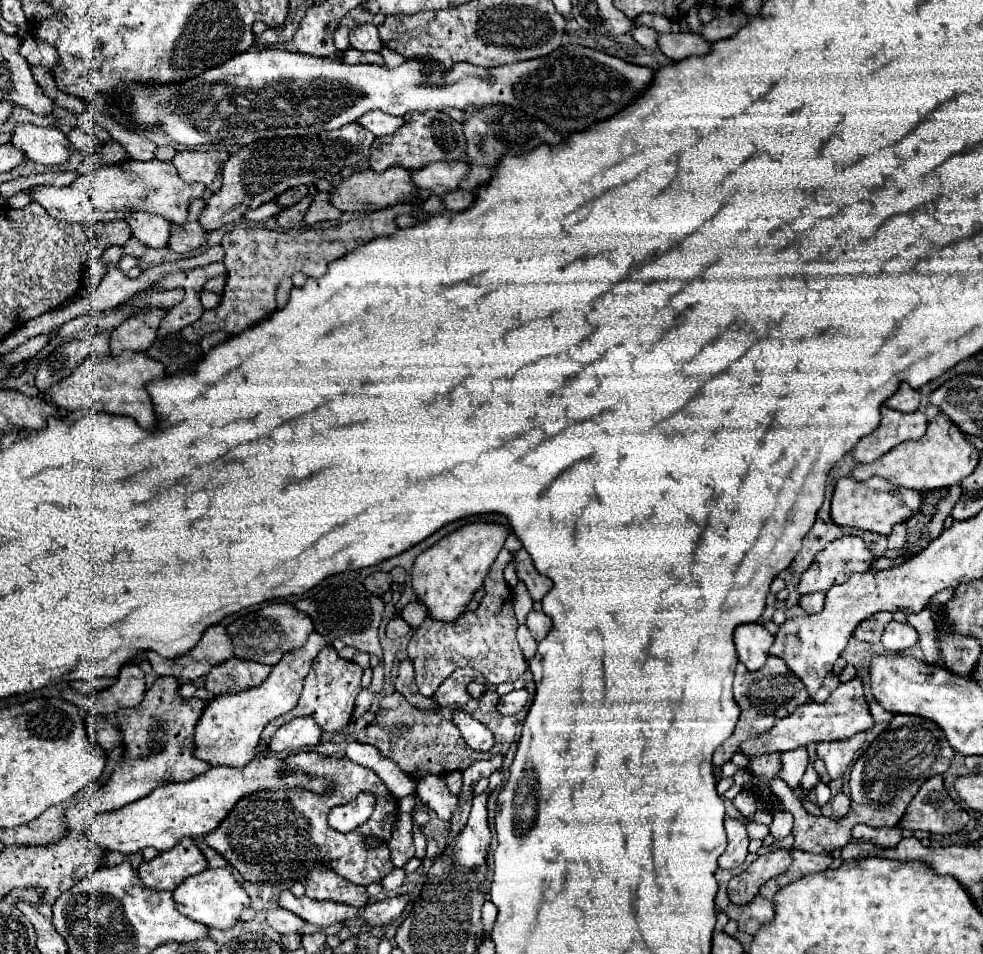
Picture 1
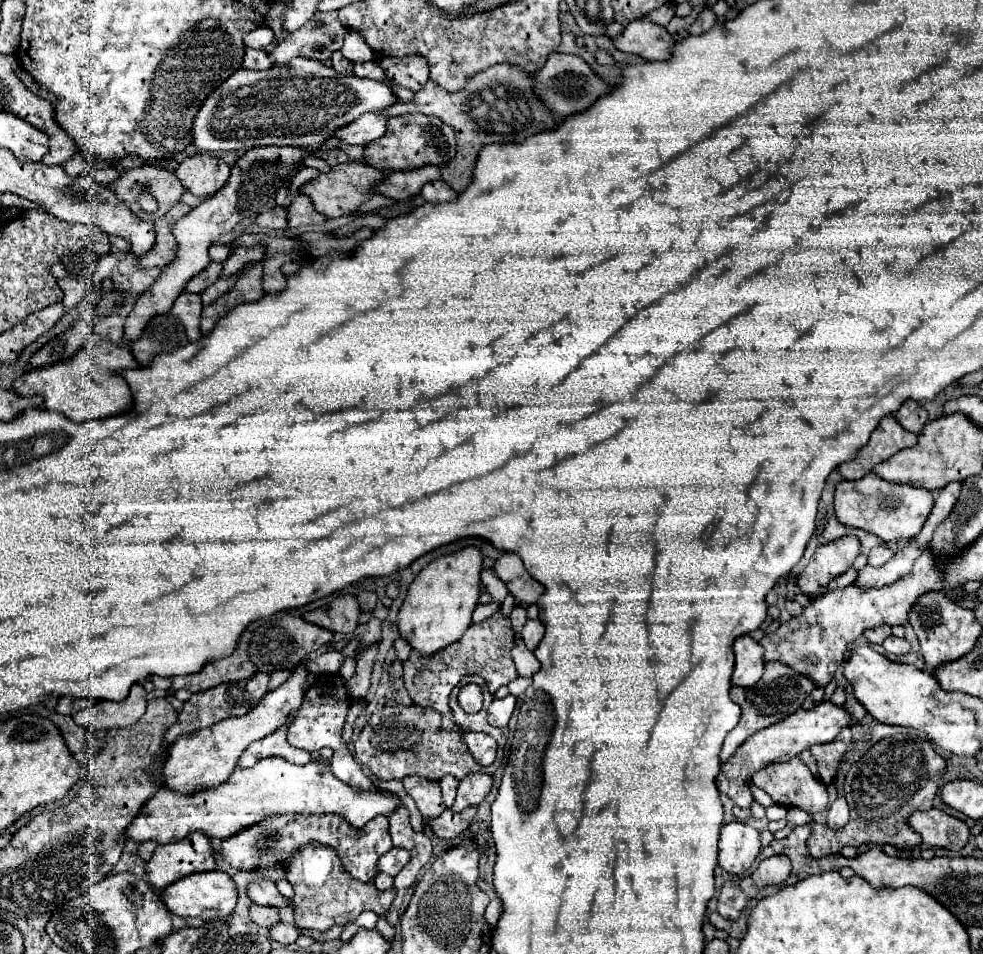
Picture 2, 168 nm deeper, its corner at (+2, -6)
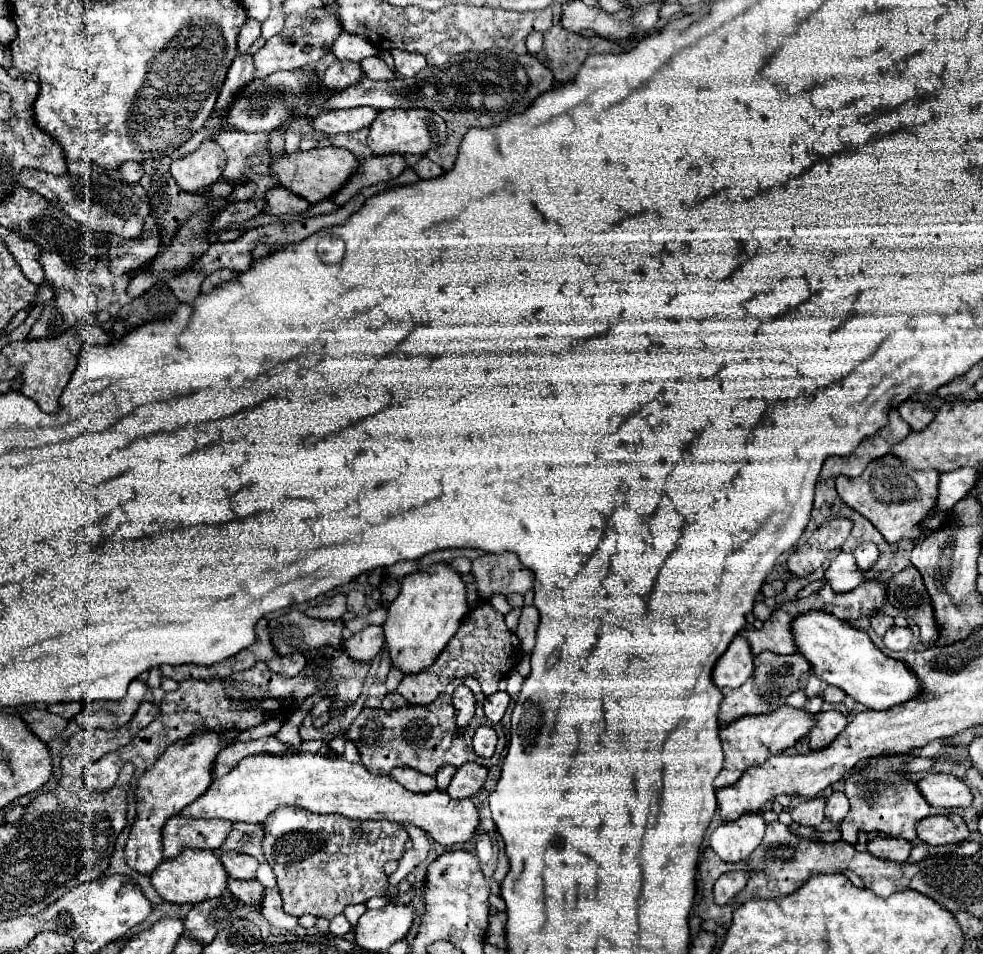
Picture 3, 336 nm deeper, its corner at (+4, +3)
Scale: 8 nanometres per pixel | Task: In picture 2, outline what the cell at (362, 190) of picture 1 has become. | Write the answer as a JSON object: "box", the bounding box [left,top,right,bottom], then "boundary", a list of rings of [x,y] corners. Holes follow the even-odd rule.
{"box":[301,163,385,219],"boundary":[[[345,163],[345,165],[337,165],[333,167],[329,173],[321,173],[317,179],[311,179],[309,183],[305,183],[301,187],[303,195],[309,195],[315,209],[319,213],[323,213],[325,217],[333,219],[333,217],[343,217],[343,215],[351,215],[355,213],[365,201],[369,201],[375,193],[373,189],[377,187],[377,183],[385,179],[385,171],[369,167],[365,163]]]}

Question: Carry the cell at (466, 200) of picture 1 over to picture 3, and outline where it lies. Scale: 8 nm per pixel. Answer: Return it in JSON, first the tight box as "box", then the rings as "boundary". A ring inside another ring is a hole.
{"box":[413,156,443,180],"boundary":[[[423,156],[415,166],[413,166],[413,170],[417,172],[417,176],[419,178],[423,178],[423,180],[429,180],[429,178],[435,178],[435,176],[439,176],[443,170],[441,170],[441,166],[437,166],[435,162],[431,162],[427,156]]]}

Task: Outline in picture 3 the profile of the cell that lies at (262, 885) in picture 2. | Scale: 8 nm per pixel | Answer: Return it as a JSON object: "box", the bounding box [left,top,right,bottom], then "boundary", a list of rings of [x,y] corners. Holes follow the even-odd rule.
{"box":[221,850,259,880],"boundary":[[[229,850],[221,852],[221,864],[225,866],[231,878],[239,878],[239,880],[255,878],[255,870],[259,866],[259,862],[253,856],[241,852],[229,852]]]}

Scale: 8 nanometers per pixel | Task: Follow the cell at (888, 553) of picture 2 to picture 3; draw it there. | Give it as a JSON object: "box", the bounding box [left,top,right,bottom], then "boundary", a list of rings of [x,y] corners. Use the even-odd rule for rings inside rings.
{"box":[853,542,879,572],"boundary":[[[871,542],[861,544],[853,554],[855,554],[855,562],[857,562],[857,566],[859,566],[861,572],[871,570],[873,564],[877,562],[877,558],[879,558],[879,550],[877,550],[877,546],[871,544]]]}

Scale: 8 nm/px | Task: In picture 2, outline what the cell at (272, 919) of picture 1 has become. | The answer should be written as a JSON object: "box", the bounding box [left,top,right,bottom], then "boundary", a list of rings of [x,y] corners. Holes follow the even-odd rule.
{"box":[249,905,281,929],"boundary":[[[251,905],[249,917],[251,917],[259,927],[267,927],[267,929],[271,929],[273,925],[277,925],[277,923],[281,921],[279,909],[273,909],[273,907],[261,907],[261,905]]]}

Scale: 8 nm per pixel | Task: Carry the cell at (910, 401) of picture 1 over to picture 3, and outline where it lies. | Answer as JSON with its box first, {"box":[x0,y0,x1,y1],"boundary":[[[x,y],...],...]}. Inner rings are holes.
{"box":[899,400,935,432],"boundary":[[[915,400],[903,402],[899,406],[899,414],[911,426],[911,430],[915,430],[915,432],[927,428],[931,424],[931,420],[935,418],[935,414],[923,402],[915,402]]]}

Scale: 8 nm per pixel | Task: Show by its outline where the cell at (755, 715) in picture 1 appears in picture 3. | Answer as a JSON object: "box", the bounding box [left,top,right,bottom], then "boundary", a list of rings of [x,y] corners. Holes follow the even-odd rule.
{"box":[719,652,807,724],"boundary":[[[761,652],[759,656],[755,656],[755,670],[753,676],[741,686],[741,688],[723,688],[723,700],[721,700],[721,710],[719,710],[719,722],[727,724],[735,718],[741,718],[745,714],[767,714],[779,706],[783,706],[785,698],[795,692],[795,690],[803,690],[807,686],[807,668],[805,668],[805,658],[801,654],[787,654],[787,656],[777,656],[773,652]],[[785,660],[785,662],[783,662]],[[781,662],[783,668],[775,670],[775,664]]]}

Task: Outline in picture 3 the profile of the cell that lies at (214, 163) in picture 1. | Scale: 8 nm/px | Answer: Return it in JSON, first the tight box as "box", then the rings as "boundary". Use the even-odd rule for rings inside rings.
{"box":[171,142,225,194],"boundary":[[[203,142],[195,154],[173,160],[171,176],[183,192],[197,194],[215,184],[225,170],[225,152],[217,142]]]}

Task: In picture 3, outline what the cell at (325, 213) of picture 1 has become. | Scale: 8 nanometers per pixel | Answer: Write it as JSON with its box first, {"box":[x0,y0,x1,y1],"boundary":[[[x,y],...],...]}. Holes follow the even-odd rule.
{"box":[265,188,309,216],"boundary":[[[271,188],[265,192],[265,214],[273,214],[273,216],[281,216],[281,214],[301,214],[309,208],[309,202],[291,194],[289,190],[283,188]]]}

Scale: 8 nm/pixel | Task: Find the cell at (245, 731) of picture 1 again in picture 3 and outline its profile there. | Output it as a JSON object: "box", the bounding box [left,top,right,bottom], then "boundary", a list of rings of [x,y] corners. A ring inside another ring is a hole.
{"box":[125,732,239,874],"boundary":[[[201,732],[197,736],[185,738],[183,742],[175,742],[169,746],[165,754],[151,766],[135,786],[135,802],[137,802],[137,816],[129,832],[129,840],[125,846],[125,862],[139,874],[151,874],[163,860],[163,838],[161,830],[171,814],[179,814],[185,806],[195,802],[213,782],[213,758],[223,750],[227,744],[225,740],[237,738],[239,732],[215,734],[215,732]]]}

